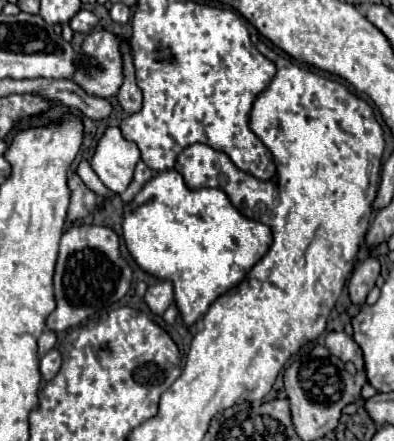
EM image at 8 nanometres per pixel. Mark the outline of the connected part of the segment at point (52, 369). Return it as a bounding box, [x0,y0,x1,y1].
[41,348,61,380]

